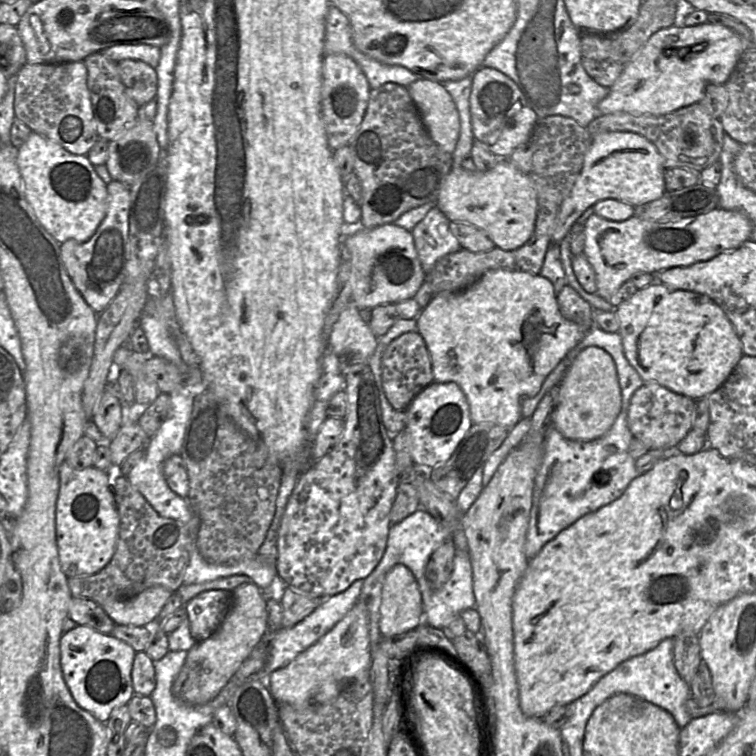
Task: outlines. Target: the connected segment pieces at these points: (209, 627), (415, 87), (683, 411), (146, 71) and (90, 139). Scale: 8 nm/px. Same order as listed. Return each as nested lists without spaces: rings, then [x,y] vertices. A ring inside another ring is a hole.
[[[209,590],[189,601],[185,608],[189,627],[196,642],[201,642],[214,634],[230,610],[232,591]]]
[[[425,77],[406,88],[432,140],[452,154],[459,138],[460,121],[456,104],[449,92],[441,82]]]
[[[644,382],[632,395],[627,410],[627,424],[633,438],[640,440],[648,450],[677,448],[680,441],[692,429],[696,401],[656,383]]]
[[[132,59],[121,60],[117,65],[127,95],[139,107],[156,98],[158,80],[154,68]]]
[[[84,61],[61,64],[25,64],[15,82],[15,117],[33,132],[75,155],[87,155],[99,136],[87,87]]]

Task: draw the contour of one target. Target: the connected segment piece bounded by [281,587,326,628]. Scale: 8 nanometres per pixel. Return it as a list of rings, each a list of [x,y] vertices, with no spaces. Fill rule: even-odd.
[[[286,587],[281,599],[283,618],[281,628],[292,627],[313,613],[326,598],[309,597]]]

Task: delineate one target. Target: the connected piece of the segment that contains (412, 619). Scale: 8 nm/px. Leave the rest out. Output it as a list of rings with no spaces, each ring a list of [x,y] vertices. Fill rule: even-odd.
[[[404,565],[393,566],[386,574],[382,588],[379,630],[382,637],[393,637],[418,627],[423,621],[423,602],[417,580]]]

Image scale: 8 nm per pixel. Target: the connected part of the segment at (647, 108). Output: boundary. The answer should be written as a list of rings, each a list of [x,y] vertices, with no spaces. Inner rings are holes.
[[[706,22],[696,26],[675,25],[651,36],[637,55],[625,64],[624,70],[610,87],[610,93],[598,104],[601,114],[627,112],[633,115],[661,116],[699,103],[709,84],[724,85],[734,72],[741,56],[747,51],[746,42],[733,30],[721,24]]]

